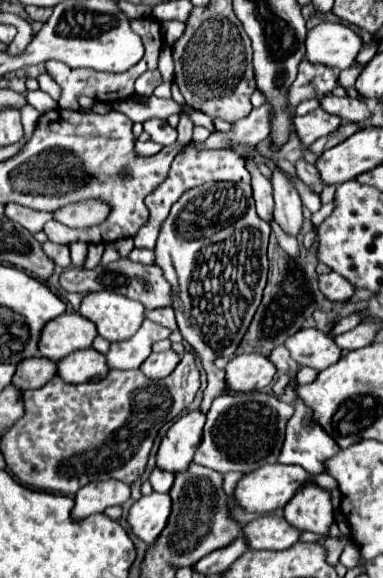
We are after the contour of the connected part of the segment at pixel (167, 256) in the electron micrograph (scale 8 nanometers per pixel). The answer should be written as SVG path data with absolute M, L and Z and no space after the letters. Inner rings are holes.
M208 182L208 186L188 190L172 206L170 216L160 228L154 256L172 286L172 308L178 330L208 372L208 388L200 406L204 412L212 404L212 398L228 392L226 374L214 374L214 360L218 356L230 356L238 348L262 300L268 274L268 236L270 224L256 214L250 184L240 186L238 182ZM196 282L200 282L202 292L194 292L198 308L192 308L190 288Z

